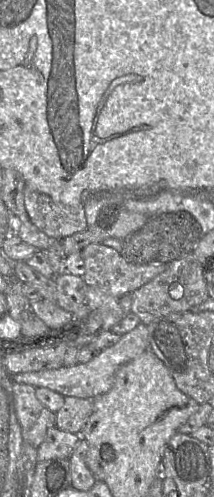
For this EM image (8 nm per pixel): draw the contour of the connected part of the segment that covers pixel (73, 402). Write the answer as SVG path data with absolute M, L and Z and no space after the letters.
M65 397L64 404L55 413L56 427L61 431L81 434L93 412L92 400L77 397Z

